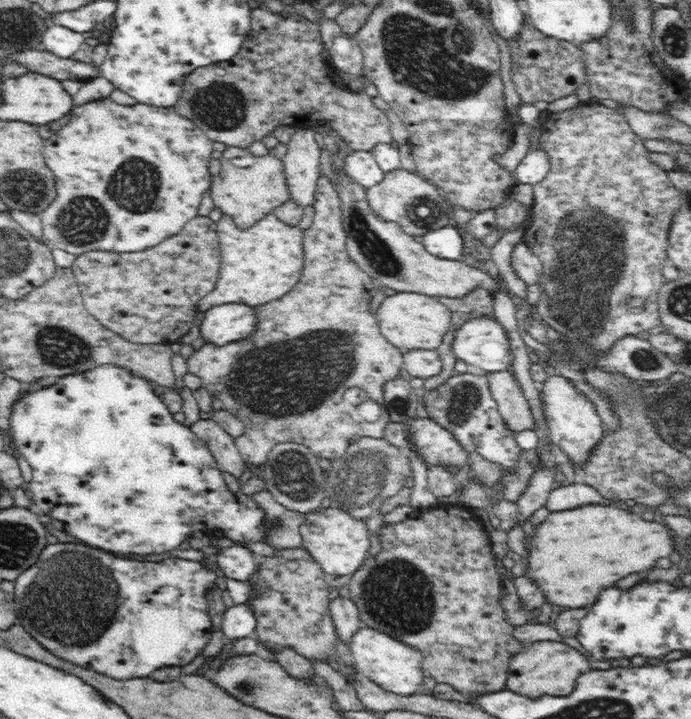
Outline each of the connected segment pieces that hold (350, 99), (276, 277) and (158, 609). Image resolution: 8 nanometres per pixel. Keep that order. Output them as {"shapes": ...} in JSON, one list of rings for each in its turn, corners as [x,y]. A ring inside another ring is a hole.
{"shapes":[[[[265,6],[252,9],[252,26],[248,36],[238,53],[230,60],[211,63],[204,68],[196,69],[185,79],[183,92],[178,102],[173,106],[180,114],[189,118],[206,136],[214,142],[224,142],[227,146],[244,148],[254,142],[261,141],[266,134],[271,133],[277,126],[293,126],[306,128],[315,126],[323,120],[337,132],[339,138],[354,151],[371,151],[378,144],[390,144],[393,136],[390,132],[390,121],[385,111],[372,103],[372,97],[364,92],[351,92],[342,84],[335,84],[332,79],[336,69],[331,65],[325,43],[322,40],[320,27],[318,36],[270,36],[270,28],[281,24],[286,29],[294,30],[302,24],[312,26],[312,21],[304,22],[307,18],[299,15],[283,17],[280,13],[272,13]]],[[[273,213],[266,214],[252,226],[242,230],[231,216],[223,214],[217,222],[220,245],[220,270],[216,287],[198,302],[206,313],[214,306],[231,303],[258,307],[284,296],[302,274],[304,266],[303,232],[297,226],[282,222]]],[[[58,542],[47,544],[40,553],[36,564],[32,568],[19,574],[14,581],[15,599],[10,605],[10,609],[17,616],[17,624],[23,626],[28,634],[31,634],[44,648],[51,651],[58,658],[64,658],[68,662],[76,662],[78,666],[90,668],[90,670],[100,670],[102,674],[118,680],[126,678],[144,678],[152,674],[154,670],[162,666],[184,666],[194,659],[196,654],[201,654],[202,649],[208,644],[212,636],[212,621],[208,614],[207,592],[216,585],[216,571],[207,568],[198,561],[182,560],[178,557],[169,557],[160,562],[140,562],[140,560],[124,560],[116,558],[104,550],[92,548],[85,543]]]]}

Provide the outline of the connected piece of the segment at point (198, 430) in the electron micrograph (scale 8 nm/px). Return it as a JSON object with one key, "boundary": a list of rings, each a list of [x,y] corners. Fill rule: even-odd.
{"boundary":[[[215,419],[198,420],[188,425],[198,438],[206,441],[208,449],[216,459],[218,469],[230,472],[237,480],[242,476],[244,460],[235,443],[235,437],[224,431]]]}

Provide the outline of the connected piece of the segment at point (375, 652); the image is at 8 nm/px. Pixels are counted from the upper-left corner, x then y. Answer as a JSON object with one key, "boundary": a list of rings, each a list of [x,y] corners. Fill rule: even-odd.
{"boundary":[[[368,626],[354,633],[348,643],[348,648],[350,648],[353,662],[356,662],[358,670],[384,690],[402,697],[424,692],[422,680],[426,674],[423,670],[423,656],[420,650]]]}

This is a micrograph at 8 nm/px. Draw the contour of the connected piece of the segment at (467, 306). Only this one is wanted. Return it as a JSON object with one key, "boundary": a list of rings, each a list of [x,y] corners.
{"boundary":[[[475,288],[466,297],[440,300],[440,303],[444,302],[444,306],[452,312],[452,324],[449,332],[455,334],[468,320],[480,318],[480,316],[489,316],[496,320],[492,294],[493,292],[484,290],[484,288]]]}

